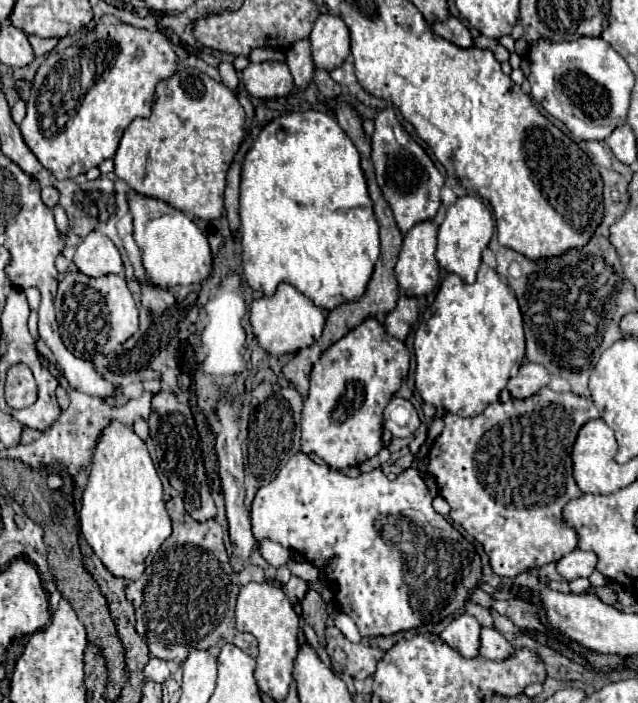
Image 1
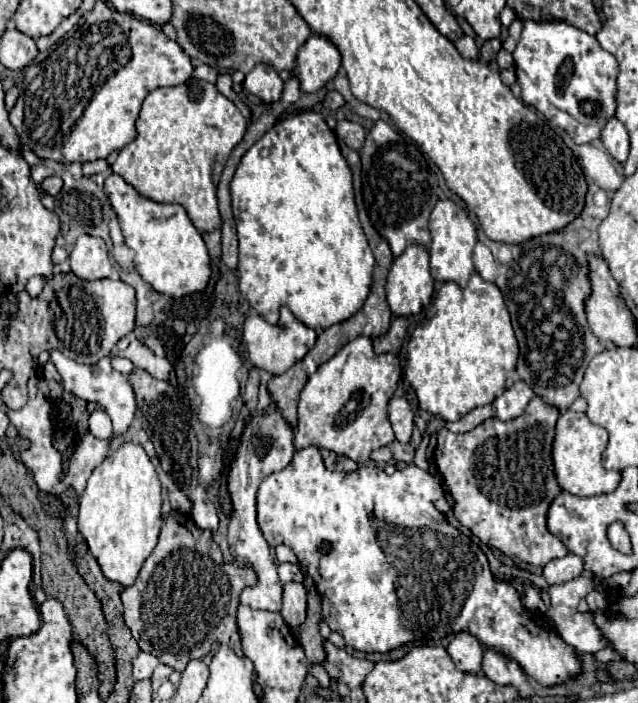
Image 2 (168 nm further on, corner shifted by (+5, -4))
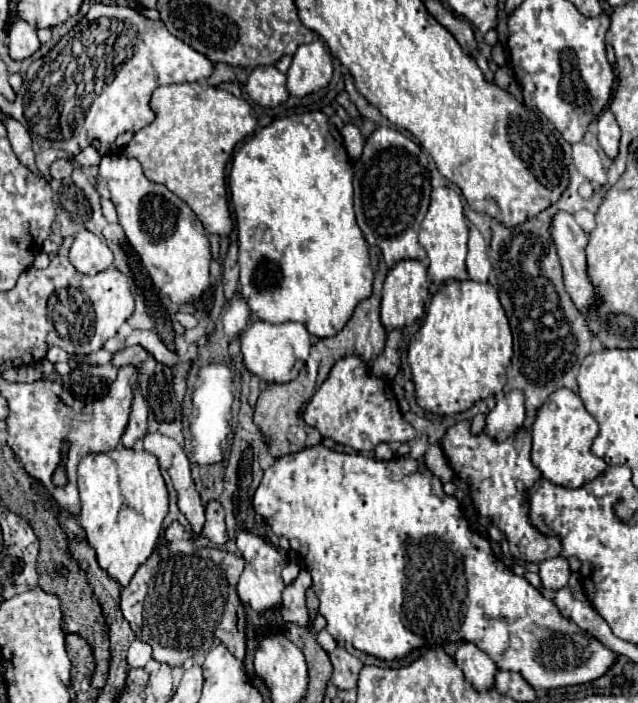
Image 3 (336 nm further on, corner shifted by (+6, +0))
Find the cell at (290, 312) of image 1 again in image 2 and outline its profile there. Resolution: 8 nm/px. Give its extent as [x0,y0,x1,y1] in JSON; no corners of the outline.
[243,306,317,374]

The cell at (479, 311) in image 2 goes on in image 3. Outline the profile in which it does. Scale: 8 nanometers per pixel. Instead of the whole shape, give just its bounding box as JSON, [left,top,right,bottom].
[408,280,512,416]

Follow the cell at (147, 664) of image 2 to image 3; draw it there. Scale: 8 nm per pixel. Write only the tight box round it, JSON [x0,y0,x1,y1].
[126,640,152,668]

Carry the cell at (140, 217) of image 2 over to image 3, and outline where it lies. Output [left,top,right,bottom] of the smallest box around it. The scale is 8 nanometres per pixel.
[96,152,212,304]

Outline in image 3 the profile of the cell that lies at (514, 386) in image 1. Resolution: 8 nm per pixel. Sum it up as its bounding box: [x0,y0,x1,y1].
[484,390,524,442]

